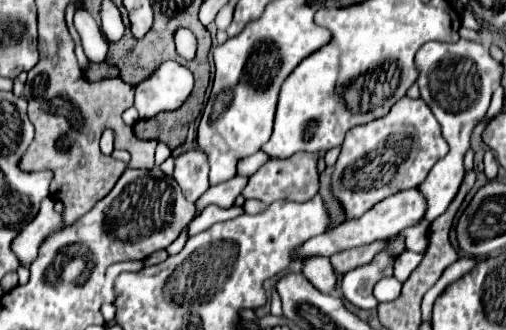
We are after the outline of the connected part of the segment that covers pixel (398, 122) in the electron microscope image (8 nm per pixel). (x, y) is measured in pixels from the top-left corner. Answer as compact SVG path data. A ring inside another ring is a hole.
M401 98L389 110L387 116L349 130L349 136L345 136L345 142L341 146L341 154L339 154L335 170L331 174L331 192L339 200L343 212L345 212L345 220L359 218L371 206L381 202L383 198L397 194L401 190L419 186L427 178L433 164L437 160L441 160L447 152L449 152L449 146L447 146L445 138L441 136L441 126L437 124L433 112L429 112L429 106L421 98L419 100Z

